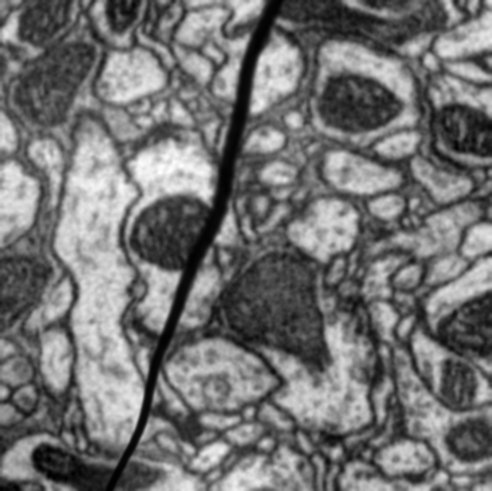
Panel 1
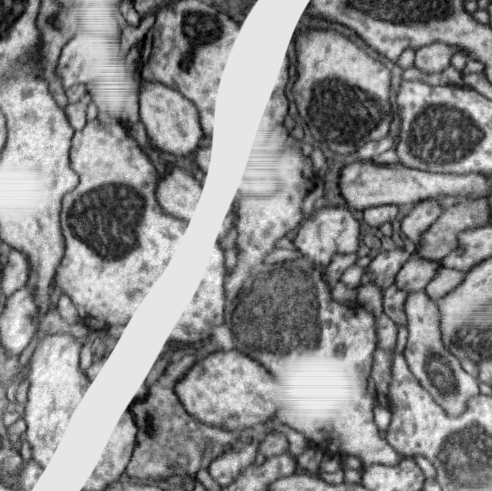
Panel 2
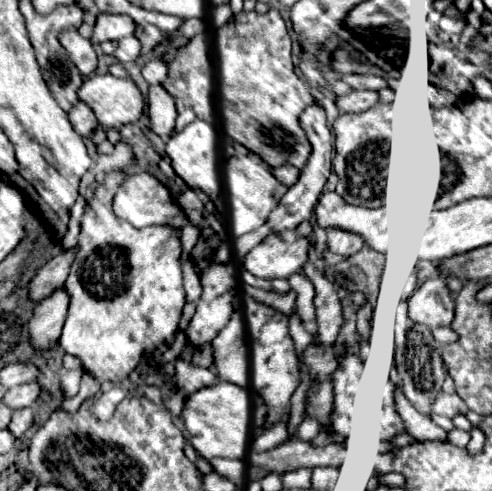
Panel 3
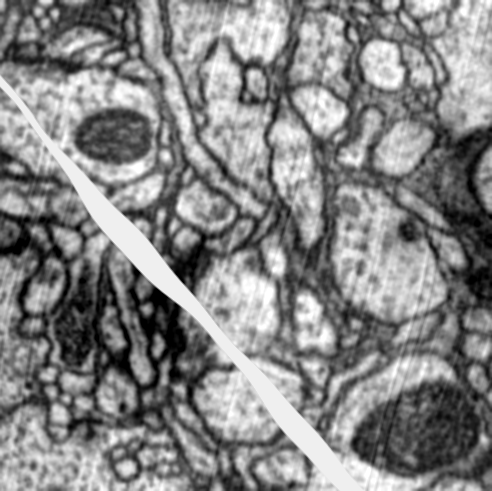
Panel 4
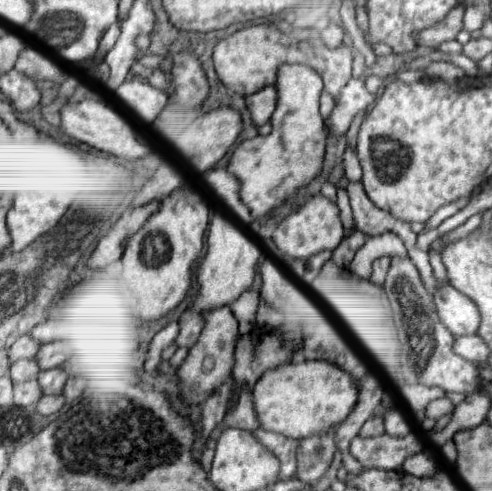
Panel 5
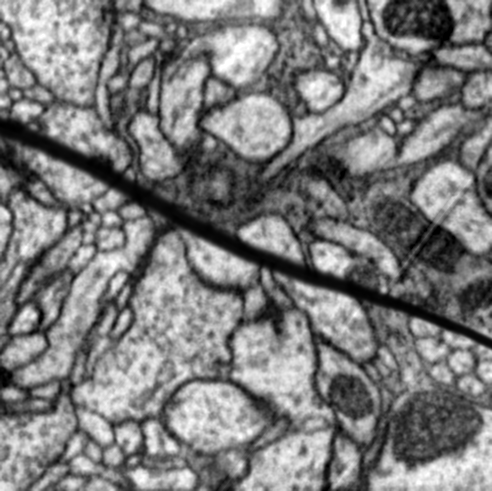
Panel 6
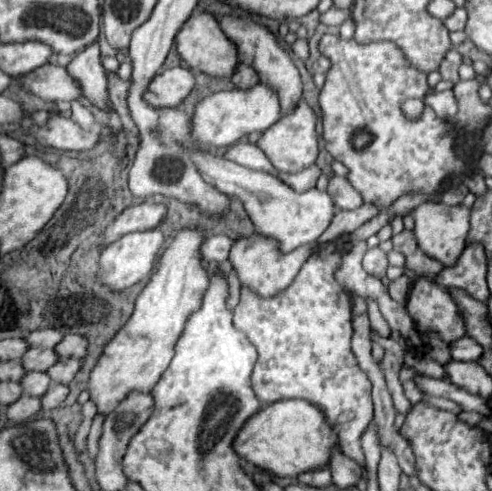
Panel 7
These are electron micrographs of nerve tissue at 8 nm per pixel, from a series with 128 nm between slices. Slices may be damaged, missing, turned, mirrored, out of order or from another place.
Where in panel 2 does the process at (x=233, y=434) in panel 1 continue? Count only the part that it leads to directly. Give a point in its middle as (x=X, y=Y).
(x=274, y=445)

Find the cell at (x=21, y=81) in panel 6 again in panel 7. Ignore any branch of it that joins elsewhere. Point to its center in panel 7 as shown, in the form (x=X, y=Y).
(x=449, y=70)

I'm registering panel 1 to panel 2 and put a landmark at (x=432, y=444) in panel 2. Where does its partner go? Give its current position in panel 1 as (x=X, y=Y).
(x=439, y=429)

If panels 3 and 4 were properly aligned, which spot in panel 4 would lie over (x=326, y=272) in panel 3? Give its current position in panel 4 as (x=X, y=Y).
(x=165, y=239)

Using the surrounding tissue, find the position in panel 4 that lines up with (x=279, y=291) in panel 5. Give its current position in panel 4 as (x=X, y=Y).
(x=254, y=288)

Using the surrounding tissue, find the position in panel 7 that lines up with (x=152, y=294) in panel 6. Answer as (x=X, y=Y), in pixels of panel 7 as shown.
(x=324, y=316)

